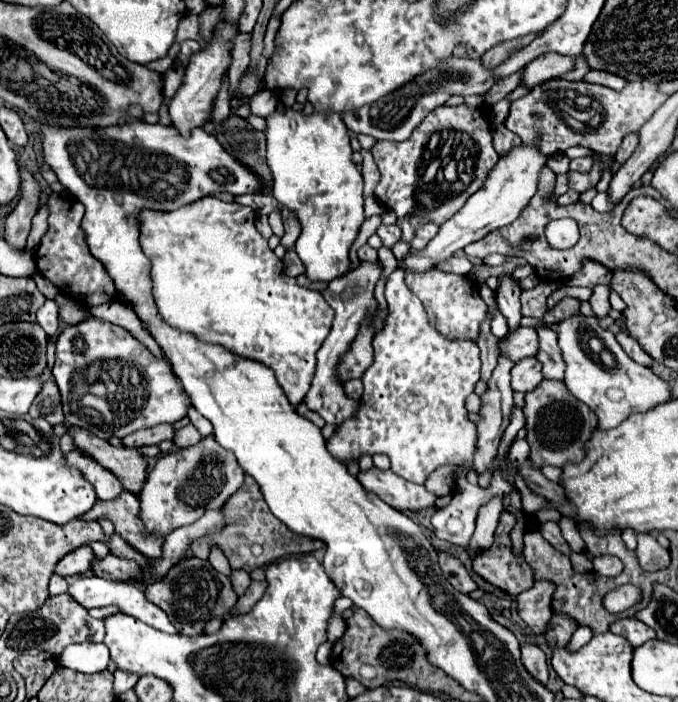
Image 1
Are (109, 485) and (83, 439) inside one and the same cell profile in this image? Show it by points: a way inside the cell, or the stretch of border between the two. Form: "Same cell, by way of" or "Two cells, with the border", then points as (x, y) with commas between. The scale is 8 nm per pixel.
Two cells, with the border (75, 448), (88, 454), (92, 459), (100, 463), (102, 467), (113, 471), (123, 480), (127, 490)

